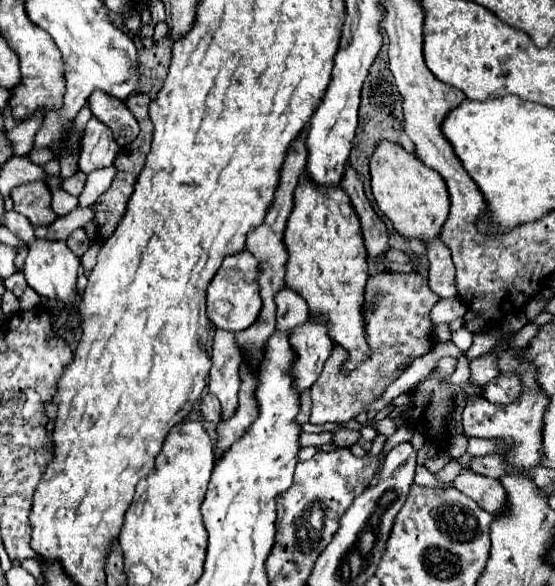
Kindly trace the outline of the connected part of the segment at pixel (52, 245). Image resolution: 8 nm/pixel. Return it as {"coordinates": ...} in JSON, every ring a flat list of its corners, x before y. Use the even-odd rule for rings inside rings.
{"coordinates":[[35,240,29,246,29,254,25,258,23,274,27,284,39,294,47,298,57,298,65,302,67,308,71,308,73,298,75,298,75,284,77,284,77,268,79,268,79,258,69,250,65,240]]}

